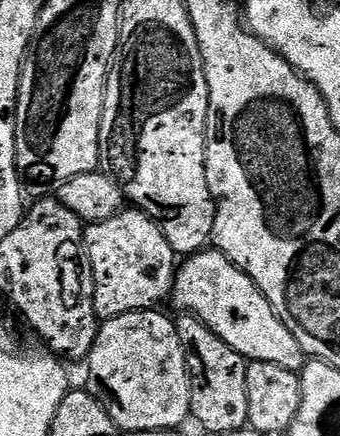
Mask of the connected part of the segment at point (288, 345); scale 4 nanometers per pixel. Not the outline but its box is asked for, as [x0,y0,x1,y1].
[170,247,305,373]

